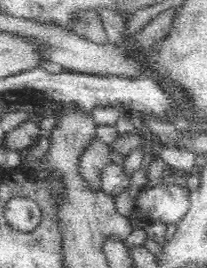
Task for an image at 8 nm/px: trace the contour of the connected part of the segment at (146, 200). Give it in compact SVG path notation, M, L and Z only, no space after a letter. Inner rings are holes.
M160 183L140 190L140 198L136 198L135 206L141 206L143 220L176 224L184 218L190 208L190 191L175 184Z

